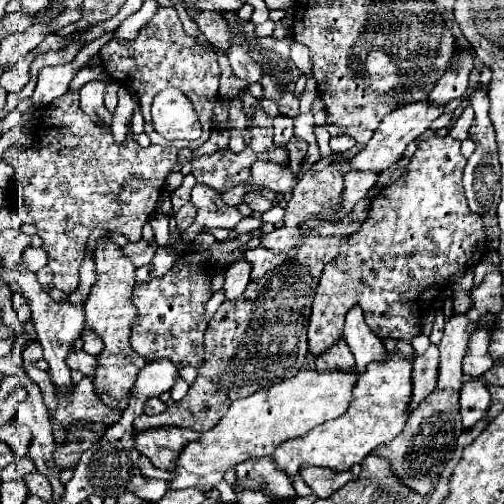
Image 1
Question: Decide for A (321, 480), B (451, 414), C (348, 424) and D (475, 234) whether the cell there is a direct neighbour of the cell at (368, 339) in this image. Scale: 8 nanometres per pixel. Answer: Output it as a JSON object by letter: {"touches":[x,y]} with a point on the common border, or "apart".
{"A":"apart","B":"apart","C":{"touches":[372,362]},"D":{"touches":[364,321]}}

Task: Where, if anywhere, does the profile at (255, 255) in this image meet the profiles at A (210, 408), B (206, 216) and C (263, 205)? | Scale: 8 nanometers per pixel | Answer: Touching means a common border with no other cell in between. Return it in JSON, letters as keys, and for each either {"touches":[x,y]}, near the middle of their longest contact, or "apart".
{"A":{"touches":[272,268]},"B":"apart","C":"apart"}

